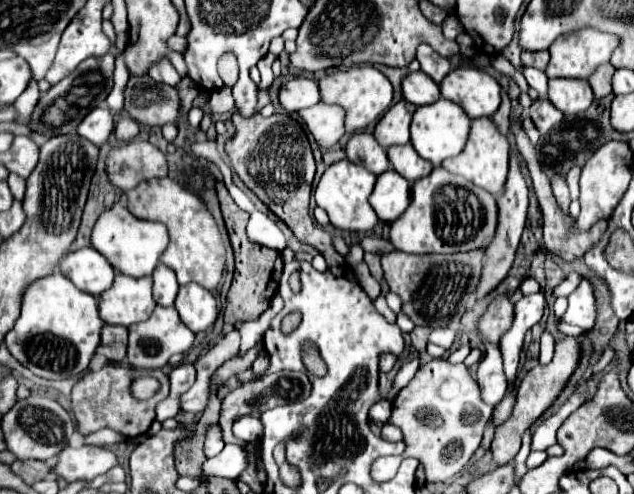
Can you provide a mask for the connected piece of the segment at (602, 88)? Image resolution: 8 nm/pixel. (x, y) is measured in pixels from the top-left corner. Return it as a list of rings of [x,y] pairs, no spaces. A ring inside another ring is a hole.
[[[603,63],[597,69],[597,73],[593,73],[589,77],[589,85],[591,85],[597,99],[607,97],[611,93],[611,77],[613,77],[613,73],[615,73],[615,67],[611,63]]]

